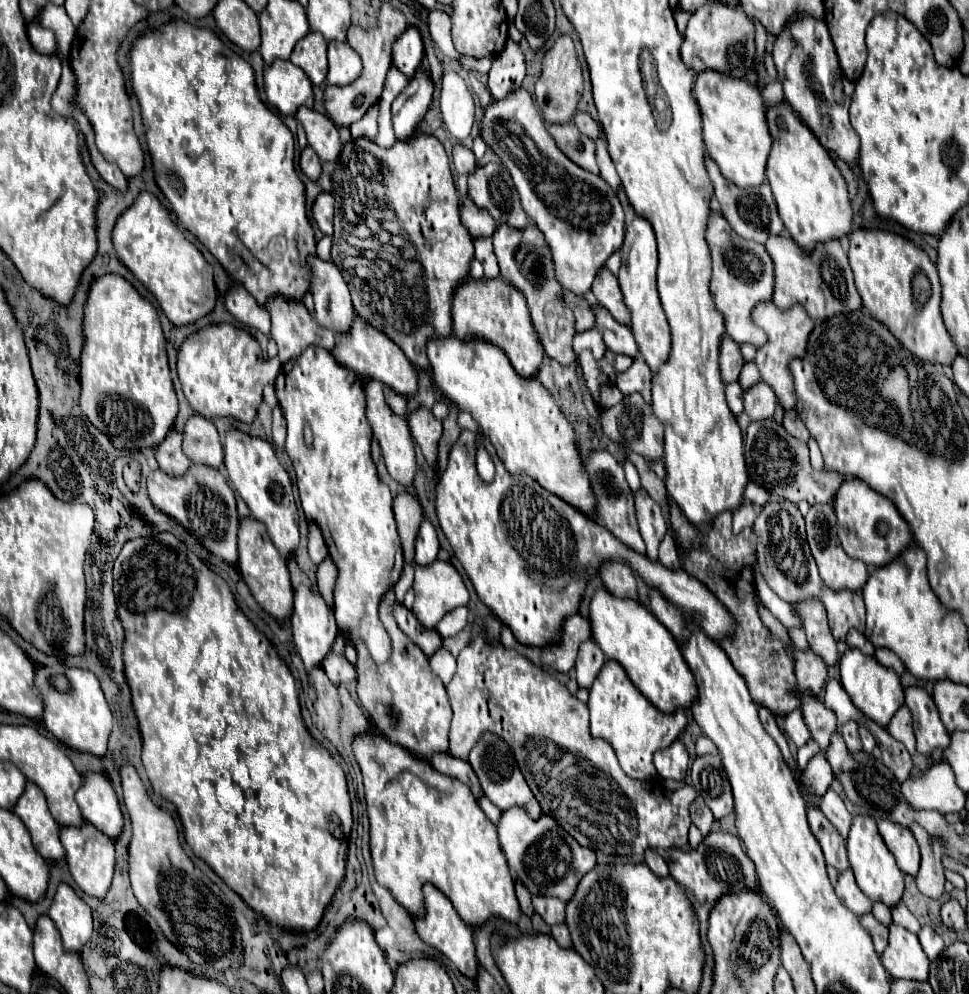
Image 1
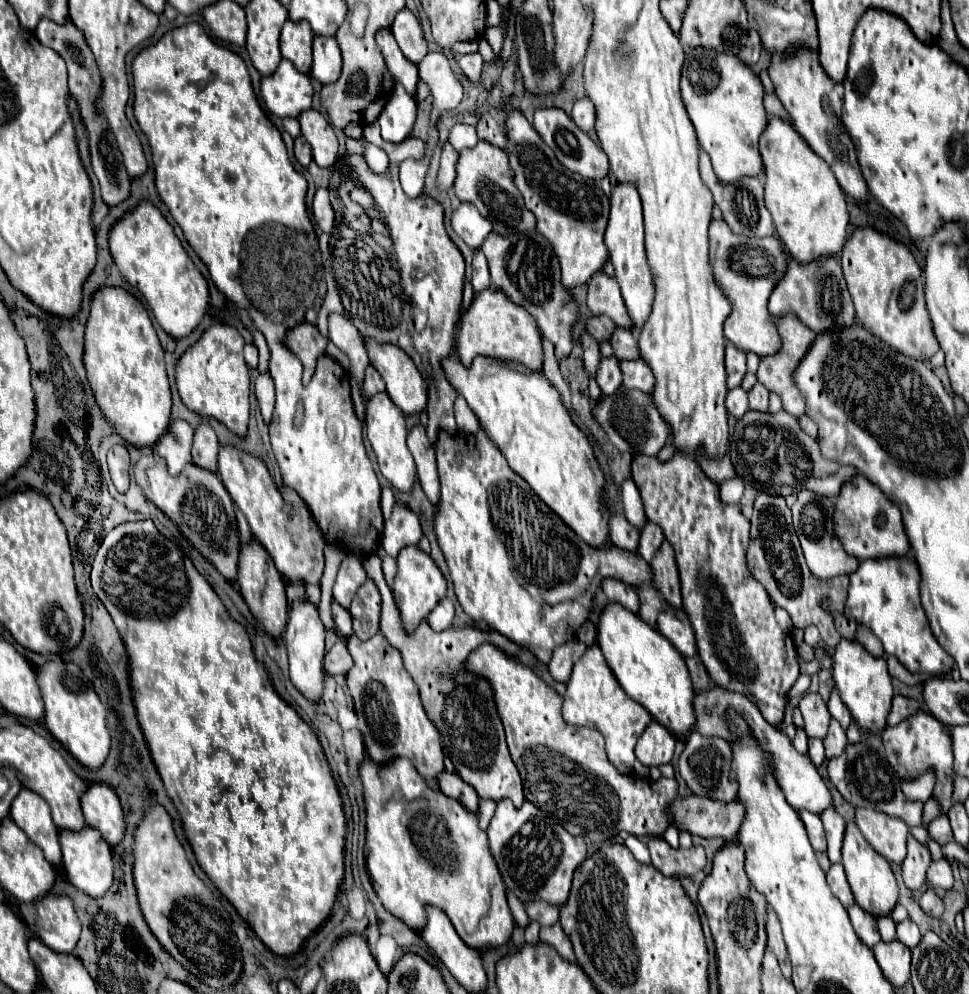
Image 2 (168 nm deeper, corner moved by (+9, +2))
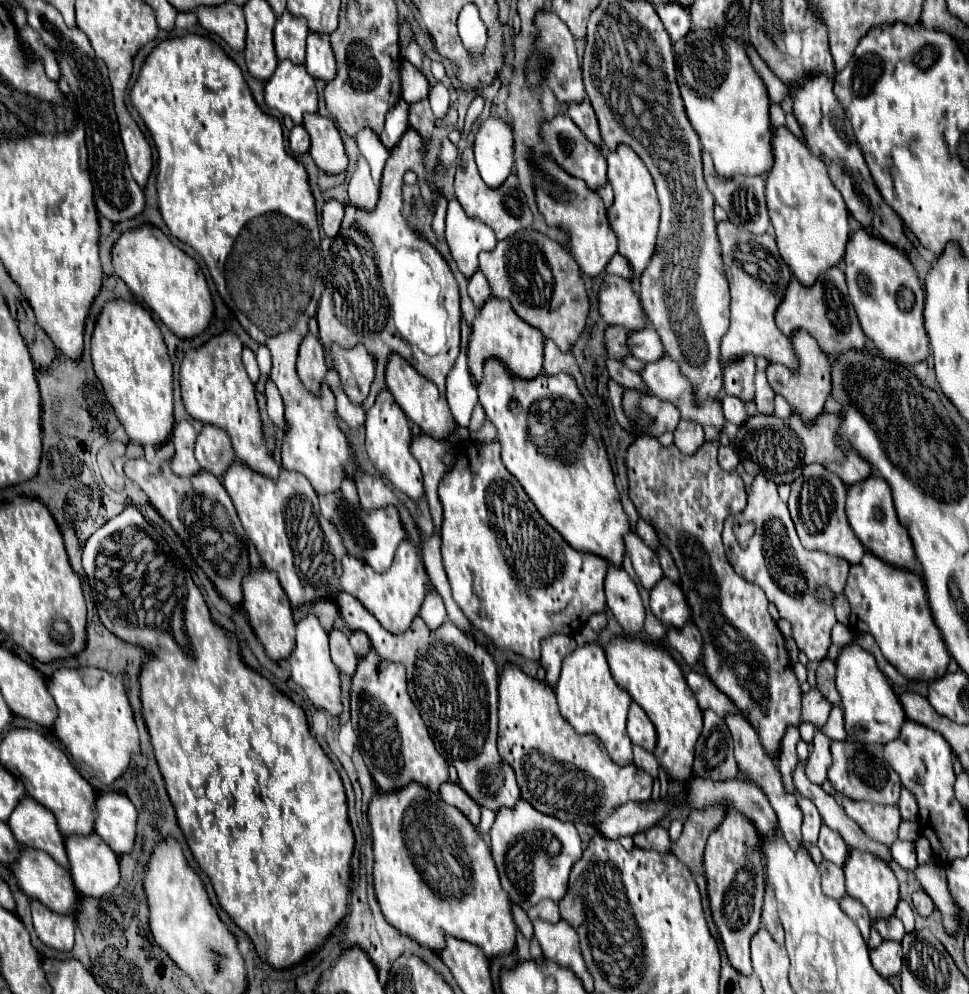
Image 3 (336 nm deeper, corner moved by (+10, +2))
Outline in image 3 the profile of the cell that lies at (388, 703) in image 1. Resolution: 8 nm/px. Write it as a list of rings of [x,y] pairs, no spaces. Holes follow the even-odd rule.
[[[371,650],[369,656],[359,660],[357,672],[353,674],[353,682],[351,682],[351,722],[357,732],[357,746],[361,748],[363,760],[381,792],[395,792],[405,788],[411,782],[417,782],[431,792],[437,792],[439,786],[449,780],[448,762],[435,750],[429,732],[413,700],[409,698],[411,696],[407,692],[407,674],[401,664],[379,658],[375,650]]]

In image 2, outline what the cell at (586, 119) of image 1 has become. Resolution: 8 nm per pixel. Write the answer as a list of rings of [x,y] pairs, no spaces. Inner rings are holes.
[[[582,98],[574,104],[574,110],[572,110],[572,120],[576,122],[576,126],[584,132],[590,132],[594,130],[594,120],[596,120],[596,114],[594,114],[594,104],[588,100],[588,98]]]

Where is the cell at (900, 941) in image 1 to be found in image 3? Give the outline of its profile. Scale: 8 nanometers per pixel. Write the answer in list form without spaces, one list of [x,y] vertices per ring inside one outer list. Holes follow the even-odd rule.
[[[883,940],[877,948],[871,950],[871,962],[875,966],[875,970],[883,976],[895,976],[901,972],[901,964],[903,964],[903,952],[901,952],[901,944],[899,942],[889,942]]]

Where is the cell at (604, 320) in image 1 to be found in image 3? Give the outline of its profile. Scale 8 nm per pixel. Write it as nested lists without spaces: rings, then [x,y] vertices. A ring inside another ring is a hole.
[[[649,326],[645,330],[629,334],[629,348],[635,358],[639,358],[647,364],[661,360],[665,356],[665,348],[663,348],[655,328],[649,328]]]

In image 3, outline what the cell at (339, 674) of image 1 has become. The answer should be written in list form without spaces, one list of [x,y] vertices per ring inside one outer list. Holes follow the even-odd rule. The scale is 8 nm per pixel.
[[[333,630],[329,634],[329,642],[331,642],[331,658],[337,664],[337,668],[343,674],[353,676],[355,668],[357,668],[357,654],[353,652],[353,648],[349,644],[347,634],[341,630]]]

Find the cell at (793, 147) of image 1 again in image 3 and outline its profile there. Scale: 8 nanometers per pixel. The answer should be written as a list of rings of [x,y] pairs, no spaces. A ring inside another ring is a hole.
[[[787,128],[773,132],[775,164],[767,174],[767,208],[775,228],[779,254],[793,276],[805,286],[813,286],[817,276],[837,266],[849,240],[849,212],[841,192],[833,186],[825,162]]]

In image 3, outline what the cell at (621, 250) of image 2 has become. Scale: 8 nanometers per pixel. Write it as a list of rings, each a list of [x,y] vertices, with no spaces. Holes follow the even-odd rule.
[[[617,144],[615,150],[607,152],[607,166],[609,166],[607,168],[609,184],[613,186],[615,192],[615,202],[609,208],[609,222],[613,232],[617,234],[619,252],[629,260],[637,280],[653,256],[657,224],[659,224],[659,202],[655,194],[653,176],[649,174],[643,160],[633,152],[633,148],[625,144]]]

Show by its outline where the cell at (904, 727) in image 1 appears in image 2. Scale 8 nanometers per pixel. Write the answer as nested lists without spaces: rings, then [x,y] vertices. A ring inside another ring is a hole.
[[[894,696],[892,700],[892,710],[890,710],[890,716],[888,716],[888,726],[892,728],[894,724],[900,724],[902,720],[906,720],[910,714],[918,712],[922,706],[912,700],[912,698],[906,698],[906,696]]]

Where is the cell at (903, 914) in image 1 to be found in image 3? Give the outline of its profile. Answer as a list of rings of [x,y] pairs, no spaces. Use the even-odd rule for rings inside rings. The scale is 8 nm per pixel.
[[[899,900],[899,904],[897,904],[897,910],[895,910],[895,916],[897,916],[897,918],[903,922],[903,926],[905,926],[905,932],[913,932],[915,914],[913,914],[913,908],[911,908],[907,902]]]

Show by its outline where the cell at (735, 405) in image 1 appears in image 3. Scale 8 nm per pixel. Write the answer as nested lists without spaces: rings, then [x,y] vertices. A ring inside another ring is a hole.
[[[725,396],[723,398],[723,412],[725,412],[727,422],[733,422],[735,426],[745,424],[745,420],[749,418],[747,412],[745,412],[745,404],[735,396]]]

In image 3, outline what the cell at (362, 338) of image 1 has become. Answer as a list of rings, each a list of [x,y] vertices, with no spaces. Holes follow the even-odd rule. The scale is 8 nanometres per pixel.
[[[391,356],[389,364],[387,364],[387,372],[385,372],[385,380],[387,380],[387,388],[389,392],[395,396],[397,404],[401,406],[401,410],[405,412],[405,416],[415,422],[427,436],[437,438],[437,440],[445,440],[453,430],[455,430],[455,420],[453,414],[445,402],[445,398],[439,394],[437,386],[427,380],[425,376],[417,374],[413,366],[409,366],[407,360],[403,360],[401,356]]]

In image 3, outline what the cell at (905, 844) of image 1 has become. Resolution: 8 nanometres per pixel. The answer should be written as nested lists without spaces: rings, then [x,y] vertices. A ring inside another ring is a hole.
[[[843,798],[845,814],[865,830],[865,834],[885,846],[897,840],[897,828],[901,824],[897,806],[881,806],[867,800]]]

